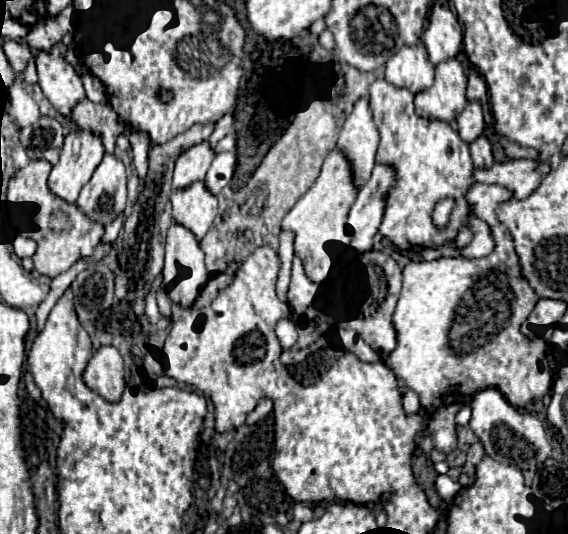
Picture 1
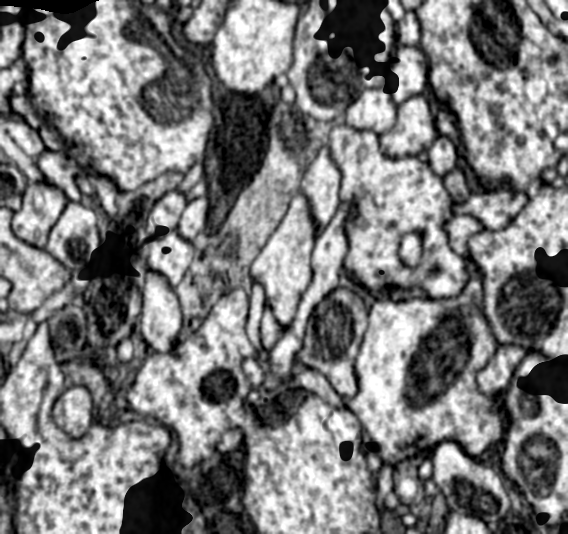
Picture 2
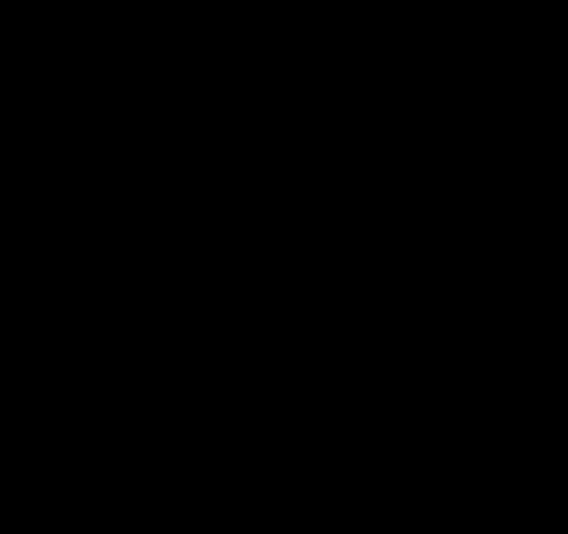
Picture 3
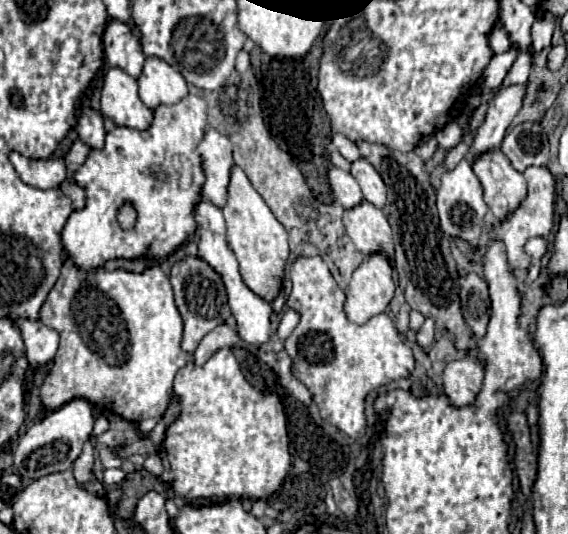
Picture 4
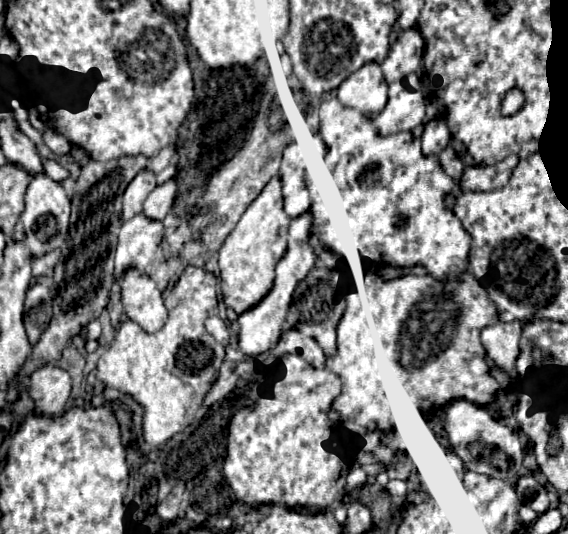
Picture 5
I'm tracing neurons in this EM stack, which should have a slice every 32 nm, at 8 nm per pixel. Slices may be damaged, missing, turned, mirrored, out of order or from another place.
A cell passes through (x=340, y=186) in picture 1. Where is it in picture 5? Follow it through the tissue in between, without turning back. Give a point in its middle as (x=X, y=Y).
(x=252, y=251)

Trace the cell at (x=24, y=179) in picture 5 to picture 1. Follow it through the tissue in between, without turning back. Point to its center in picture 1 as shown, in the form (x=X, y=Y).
(x=82, y=153)

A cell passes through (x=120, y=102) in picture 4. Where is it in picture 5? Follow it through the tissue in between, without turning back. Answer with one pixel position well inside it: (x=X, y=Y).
(x=405, y=110)

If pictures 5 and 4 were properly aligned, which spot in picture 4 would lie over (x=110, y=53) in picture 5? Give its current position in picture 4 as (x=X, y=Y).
(x=396, y=44)

